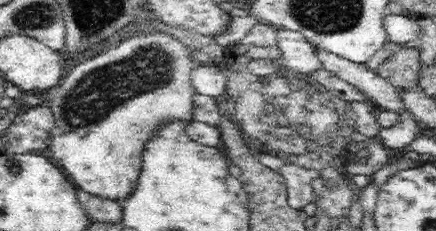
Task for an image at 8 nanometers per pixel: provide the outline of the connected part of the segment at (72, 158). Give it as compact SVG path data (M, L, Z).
M165 32L125 36L119 44L93 52L80 64L69 64L56 88L48 91L47 105L54 114L50 149L53 162L71 181L89 194L117 200L122 204L135 192L142 169L142 154L159 126L171 120L193 120L193 100L197 92L191 84L191 72L199 66L192 49Z

